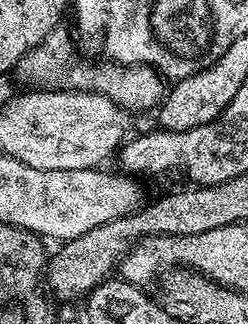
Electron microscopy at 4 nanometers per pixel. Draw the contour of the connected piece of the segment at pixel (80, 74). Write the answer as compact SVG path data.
M66 27L54 29L42 42L16 67L17 80L23 81L26 87L41 87L43 90L48 89L77 89L79 91L89 91L99 93L112 103L116 103L120 108L127 111L134 109L150 109L161 106L164 100L164 78L157 69L151 65L124 65L121 67L110 67L114 69L97 69L94 65L74 65L74 45L72 33L66 30Z

